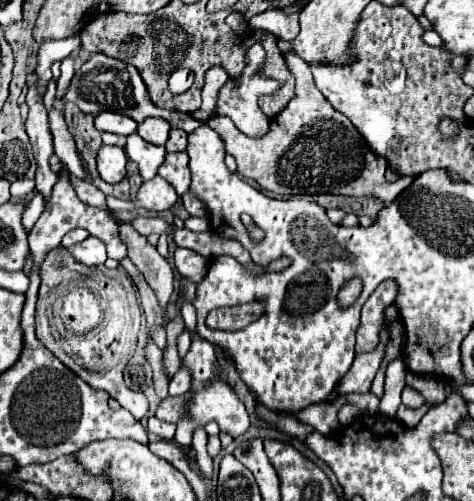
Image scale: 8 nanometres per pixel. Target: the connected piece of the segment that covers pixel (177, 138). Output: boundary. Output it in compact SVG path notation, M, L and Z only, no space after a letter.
M172 129L170 131L170 137L166 141L166 151L172 153L172 151L186 151L186 137L188 133L184 133L182 129Z

